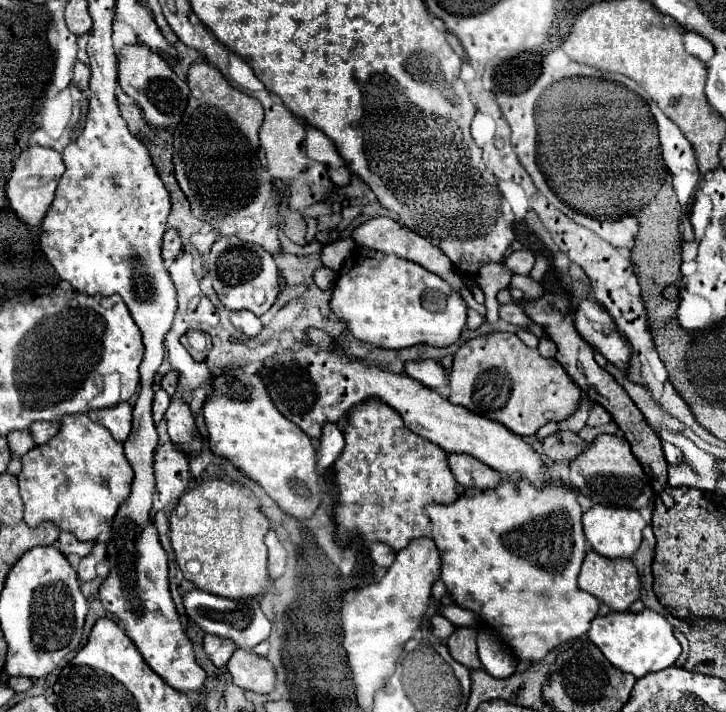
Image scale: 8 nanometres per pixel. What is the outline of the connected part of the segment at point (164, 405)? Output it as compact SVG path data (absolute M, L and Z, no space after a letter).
M158 389L154 393L154 401L152 401L152 417L154 417L154 423L158 425L160 419L164 417L166 409L168 409L168 403L170 403L170 395L164 391L164 389Z

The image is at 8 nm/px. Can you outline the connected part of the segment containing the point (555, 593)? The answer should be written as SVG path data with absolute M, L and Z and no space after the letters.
M502 479L502 483L492 491L472 491L472 495L460 497L454 505L442 505L440 515L430 515L430 519L432 519L432 539L438 545L440 557L442 557L442 577L440 579L446 583L450 595L454 597L454 601L460 607L478 613L478 617L480 617L478 623L480 625L490 625L490 629L496 629L500 639L504 639L504 643L512 649L512 653L518 659L540 661L556 645L560 645L568 639L582 637L590 629L590 621L596 617L600 601L596 597L592 597L590 593L584 593L582 589L578 589L578 583L576 583L576 577L580 573L580 565L586 557L586 539L584 539L584 533L582 533L582 509L578 505L576 493L572 491L570 485L556 479L550 485L546 485L544 489L536 489L526 479L520 479L518 483L510 483L508 479Z

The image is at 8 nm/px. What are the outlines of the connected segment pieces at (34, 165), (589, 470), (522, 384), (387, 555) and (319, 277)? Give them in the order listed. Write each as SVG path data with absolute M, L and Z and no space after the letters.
M32 145L28 151L24 151L12 169L12 175L6 183L6 197L10 201L12 211L18 215L18 219L30 227L40 227L50 203L54 201L54 191L64 173L62 155L54 149Z
M600 435L590 447L588 453L580 455L570 463L570 483L594 503L604 507L628 507L644 509L654 497L652 481L644 473L640 461L632 455L630 443L626 437L618 435Z
M492 331L488 335L480 335L472 339L472 349L468 349L468 343L464 343L464 349L458 349L454 355L454 367L450 373L450 401L454 405L462 405L470 411L476 411L488 419L494 419L502 425L506 425L510 431L528 437L534 435L544 423L548 421L564 421L568 419L580 401L582 393L574 385L574 381L568 377L568 373L562 369L562 365L556 359L546 359L538 353L538 349L526 347L516 333L506 331Z
M372 543L370 545L370 557L372 557L372 561L376 565L388 569L392 565L392 561L394 561L394 551L384 543Z
M320 267L316 273L314 273L314 283L320 287L320 289L330 289L334 285L334 279L336 279L336 273L330 271L328 267Z

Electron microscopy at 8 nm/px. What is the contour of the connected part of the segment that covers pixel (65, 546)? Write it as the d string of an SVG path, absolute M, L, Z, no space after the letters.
M60 533L60 537L58 537L58 549L60 549L64 555L76 553L76 555L80 555L80 557L86 557L86 555L90 553L92 545L94 545L94 543L90 543L90 541L86 541L86 543L78 541L76 537L72 537L72 533Z

